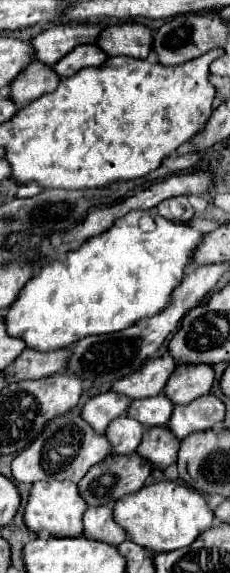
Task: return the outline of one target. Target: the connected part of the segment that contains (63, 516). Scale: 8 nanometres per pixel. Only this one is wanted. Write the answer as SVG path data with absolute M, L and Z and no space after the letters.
M35 482L23 512L25 526L33 532L47 532L57 538L75 538L83 534L83 512L87 510L83 498L77 494L77 484L71 482Z

